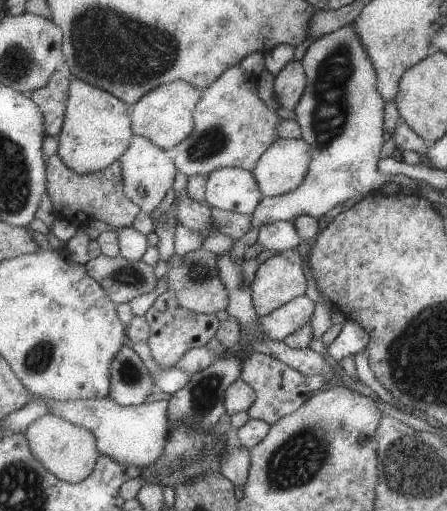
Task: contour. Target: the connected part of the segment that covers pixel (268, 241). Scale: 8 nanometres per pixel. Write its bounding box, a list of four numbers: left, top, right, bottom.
[256,221,301,253]

